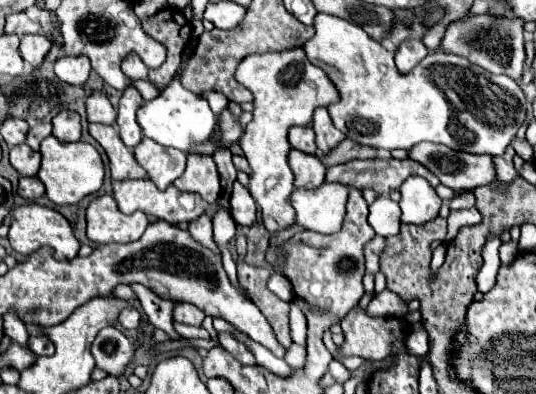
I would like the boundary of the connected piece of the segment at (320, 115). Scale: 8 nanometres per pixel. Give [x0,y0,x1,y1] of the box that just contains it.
[313,108,345,154]

